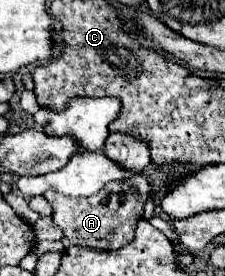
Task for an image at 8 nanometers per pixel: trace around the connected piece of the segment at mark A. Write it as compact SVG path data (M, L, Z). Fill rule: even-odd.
M141 175L131 177L131 181L121 181L121 183L111 183L105 185L97 195L91 197L67 197L55 191L47 191L45 197L53 205L53 221L57 227L63 229L65 237L73 245L79 247L89 247L89 249L119 249L125 243L133 241L135 237L135 227L139 219L143 217L143 205L147 199L149 183Z

